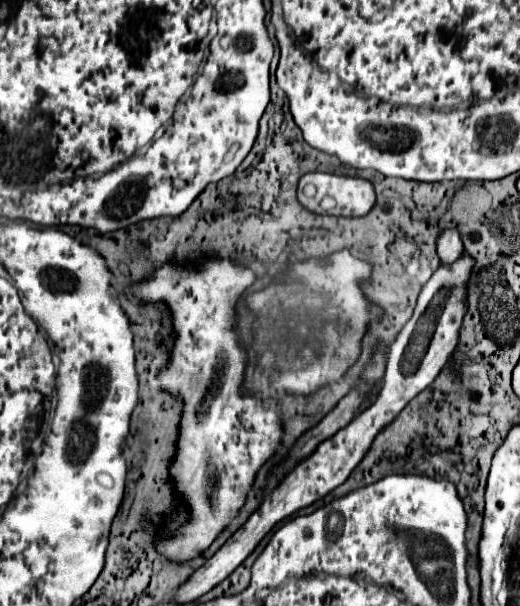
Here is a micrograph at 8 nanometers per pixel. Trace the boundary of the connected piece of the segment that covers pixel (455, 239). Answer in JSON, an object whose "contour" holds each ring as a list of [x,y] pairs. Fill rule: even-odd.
{"contour":[[[445,228],[439,238],[437,238],[437,254],[441,258],[443,264],[451,264],[455,262],[455,258],[459,258],[463,254],[463,244],[461,244],[461,236],[455,228]]]}

